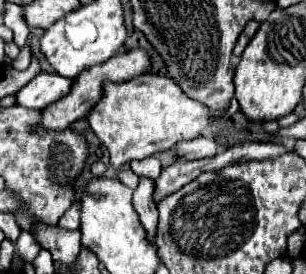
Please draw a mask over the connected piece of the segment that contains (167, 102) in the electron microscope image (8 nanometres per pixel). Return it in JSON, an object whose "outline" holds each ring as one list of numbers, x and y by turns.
{"outline":[[143,74,137,76,133,80,127,80,125,84,105,84,103,86,103,98,99,102,99,106,95,106,87,120,91,130,99,136,99,140,109,148,111,152,111,166,115,170,119,170,123,164,131,162,131,160,139,160,139,158,147,158,153,156,155,152,163,152,173,148,177,142,181,140,195,140,199,136,203,136,209,128,211,128,211,112,209,108,199,102,189,98,177,82,171,82,171,78,167,76,159,76,159,74]]}

